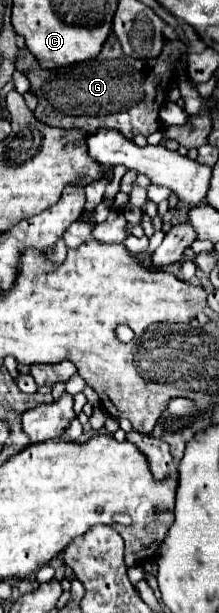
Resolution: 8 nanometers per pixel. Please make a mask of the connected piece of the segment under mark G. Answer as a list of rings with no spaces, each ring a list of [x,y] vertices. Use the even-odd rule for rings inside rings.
[[[111,35],[107,39],[107,43],[103,45],[101,53],[91,59],[91,61],[83,61],[65,69],[53,69],[53,71],[45,71],[39,67],[39,63],[35,61],[35,57],[31,55],[31,51],[27,51],[25,47],[19,53],[17,59],[17,71],[21,71],[29,83],[31,83],[31,93],[35,93],[39,97],[39,105],[35,109],[35,117],[43,119],[45,125],[51,127],[63,127],[63,129],[85,129],[89,133],[95,133],[97,129],[117,129],[121,135],[125,135],[127,139],[133,139],[135,135],[143,135],[149,137],[151,133],[159,131],[159,109],[165,103],[165,89],[169,89],[169,85],[175,79],[175,65],[179,59],[187,57],[187,45],[181,41],[165,41],[163,53],[157,59],[133,59],[129,55],[125,55],[121,51],[121,45],[117,41],[115,35]]]

